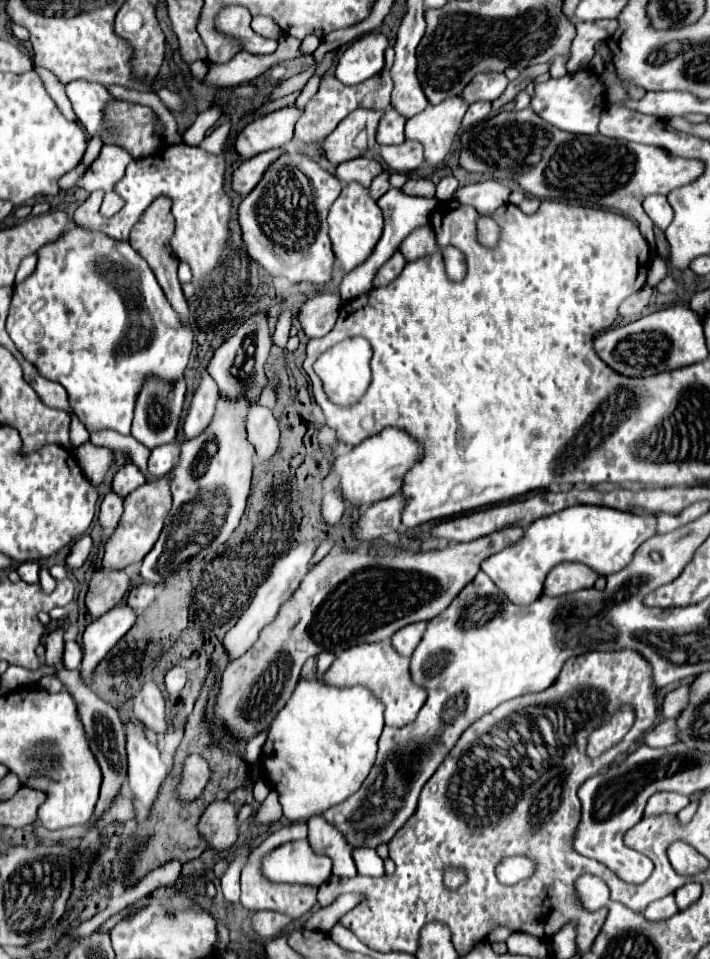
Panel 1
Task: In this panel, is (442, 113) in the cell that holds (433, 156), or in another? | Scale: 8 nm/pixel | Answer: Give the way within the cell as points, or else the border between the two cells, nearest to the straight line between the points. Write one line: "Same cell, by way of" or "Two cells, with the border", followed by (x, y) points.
Same cell, by way of (436, 153)

